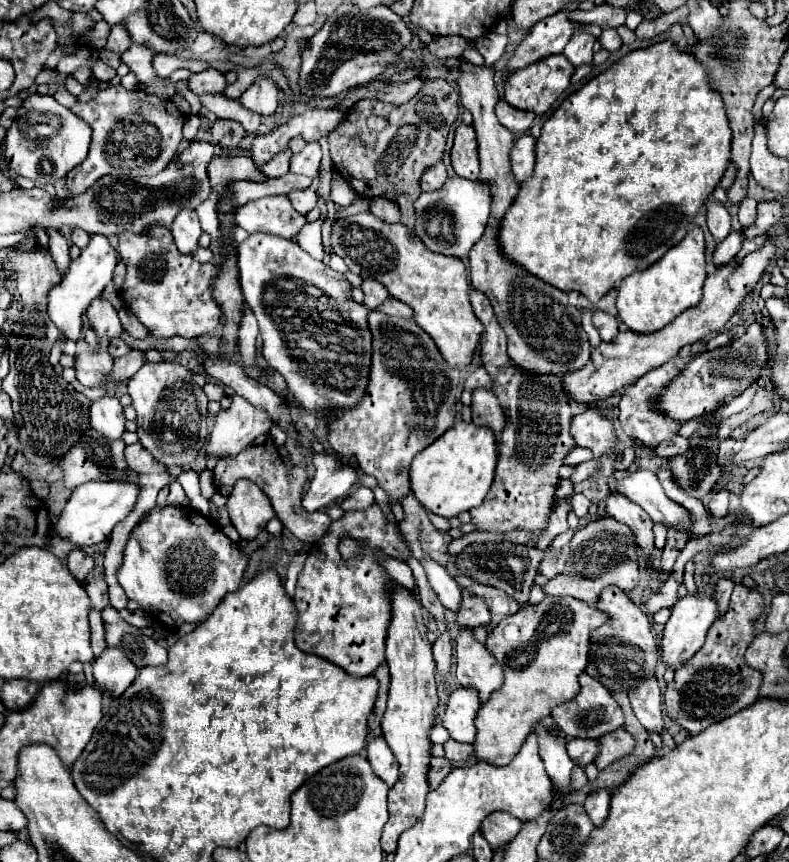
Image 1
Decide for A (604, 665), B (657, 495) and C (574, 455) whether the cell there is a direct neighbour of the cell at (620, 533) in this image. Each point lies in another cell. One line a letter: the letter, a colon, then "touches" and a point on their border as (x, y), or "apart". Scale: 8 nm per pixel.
A: touches (607, 586)
B: apart
C: apart

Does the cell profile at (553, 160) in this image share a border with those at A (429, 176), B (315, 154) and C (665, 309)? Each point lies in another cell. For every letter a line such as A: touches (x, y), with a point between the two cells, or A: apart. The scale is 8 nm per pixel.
A: apart
B: apart
C: touches (659, 258)

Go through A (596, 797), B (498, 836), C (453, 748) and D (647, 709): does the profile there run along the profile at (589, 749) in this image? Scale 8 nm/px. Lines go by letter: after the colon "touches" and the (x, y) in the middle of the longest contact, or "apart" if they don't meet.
A: apart
B: apart
C: apart
D: apart

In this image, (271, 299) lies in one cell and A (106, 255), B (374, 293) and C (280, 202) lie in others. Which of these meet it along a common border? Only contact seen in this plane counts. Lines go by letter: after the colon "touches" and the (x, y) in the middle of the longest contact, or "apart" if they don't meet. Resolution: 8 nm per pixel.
A: apart
B: touches (366, 306)
C: touches (272, 234)

